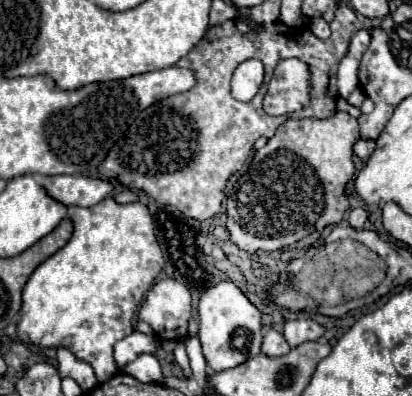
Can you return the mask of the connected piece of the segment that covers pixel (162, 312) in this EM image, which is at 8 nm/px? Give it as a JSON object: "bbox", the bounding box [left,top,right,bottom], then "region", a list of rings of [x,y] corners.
{"bbox":[138,278,192,340],"region":[[[174,278],[156,282],[146,294],[138,318],[150,324],[154,334],[162,340],[184,340],[192,318],[190,290]]]}

